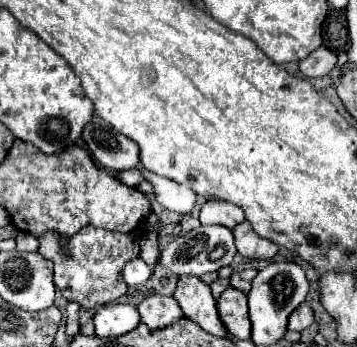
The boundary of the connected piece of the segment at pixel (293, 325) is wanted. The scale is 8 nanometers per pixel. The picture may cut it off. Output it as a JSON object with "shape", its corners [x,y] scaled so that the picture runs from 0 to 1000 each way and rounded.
{"shape":[[[846,873],[807,919],[807,954],[852,954],[880,931],[880,902],[863,873]]]}

